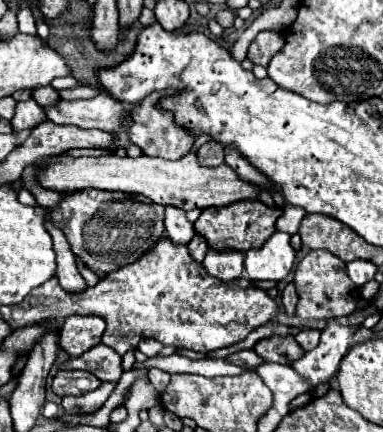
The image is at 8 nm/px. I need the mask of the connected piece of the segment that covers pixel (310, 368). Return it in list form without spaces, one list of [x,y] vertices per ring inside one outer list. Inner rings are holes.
[[[331,320],[329,326],[321,332],[319,346],[311,352],[305,352],[303,358],[293,362],[293,368],[311,384],[311,392],[319,384],[333,380],[333,376],[337,374],[339,362],[349,350],[353,332],[355,332],[355,326],[341,326],[335,320]]]

